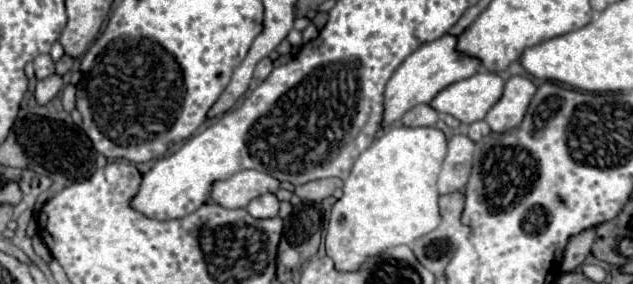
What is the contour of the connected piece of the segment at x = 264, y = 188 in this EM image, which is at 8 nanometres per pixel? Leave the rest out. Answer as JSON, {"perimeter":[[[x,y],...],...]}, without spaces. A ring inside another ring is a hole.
{"perimeter":[[[243,170],[223,182],[215,182],[211,198],[223,208],[245,208],[255,196],[267,192],[275,194],[279,186],[281,182],[273,176],[267,176],[257,170]]]}

